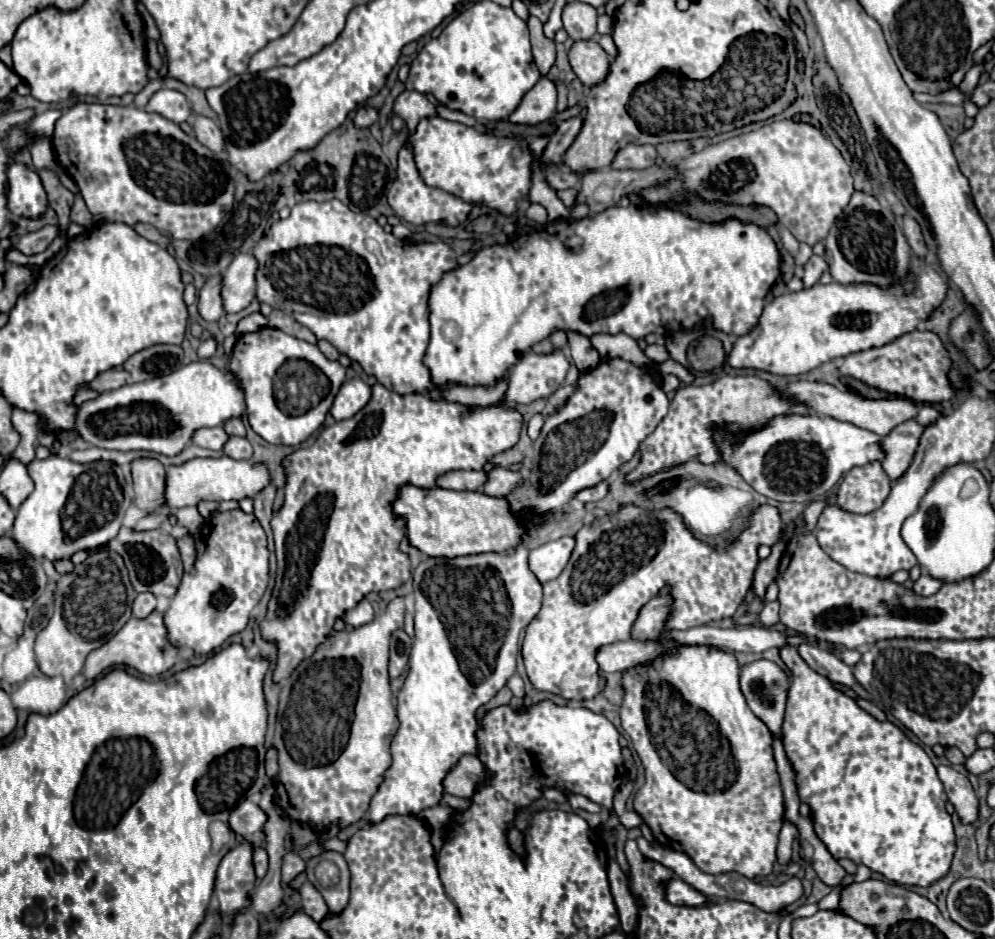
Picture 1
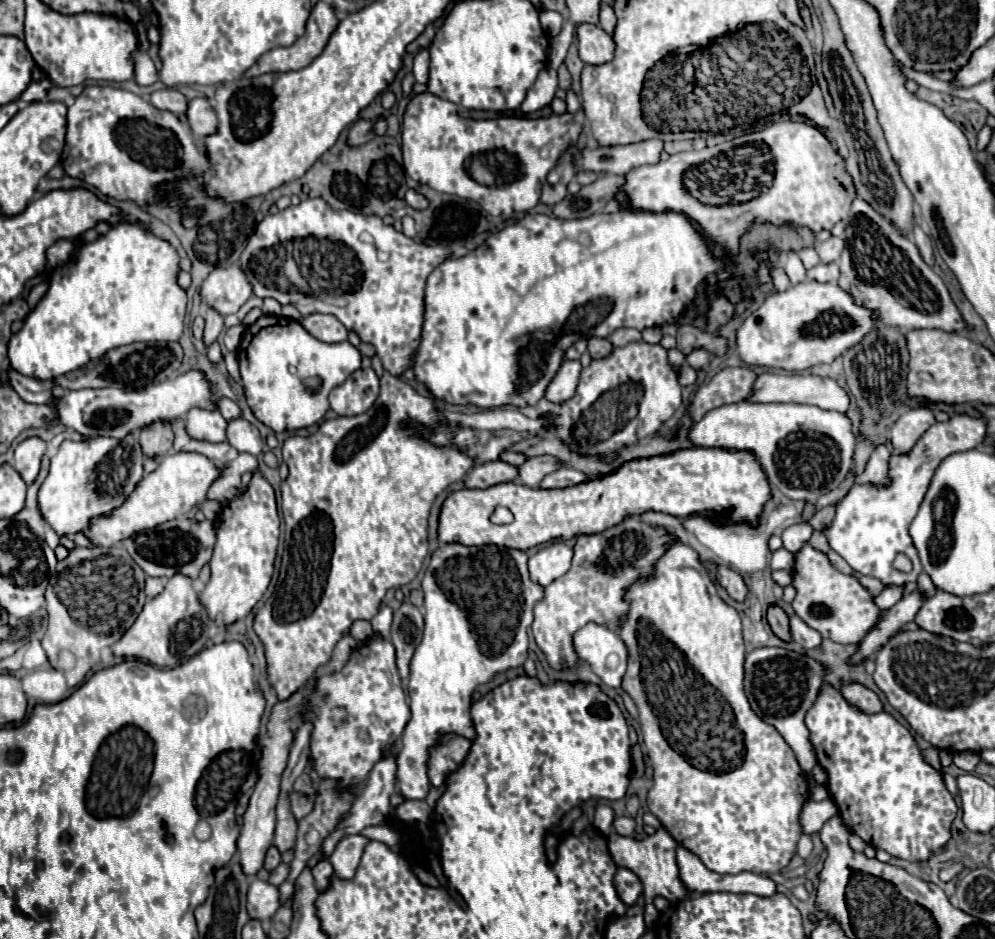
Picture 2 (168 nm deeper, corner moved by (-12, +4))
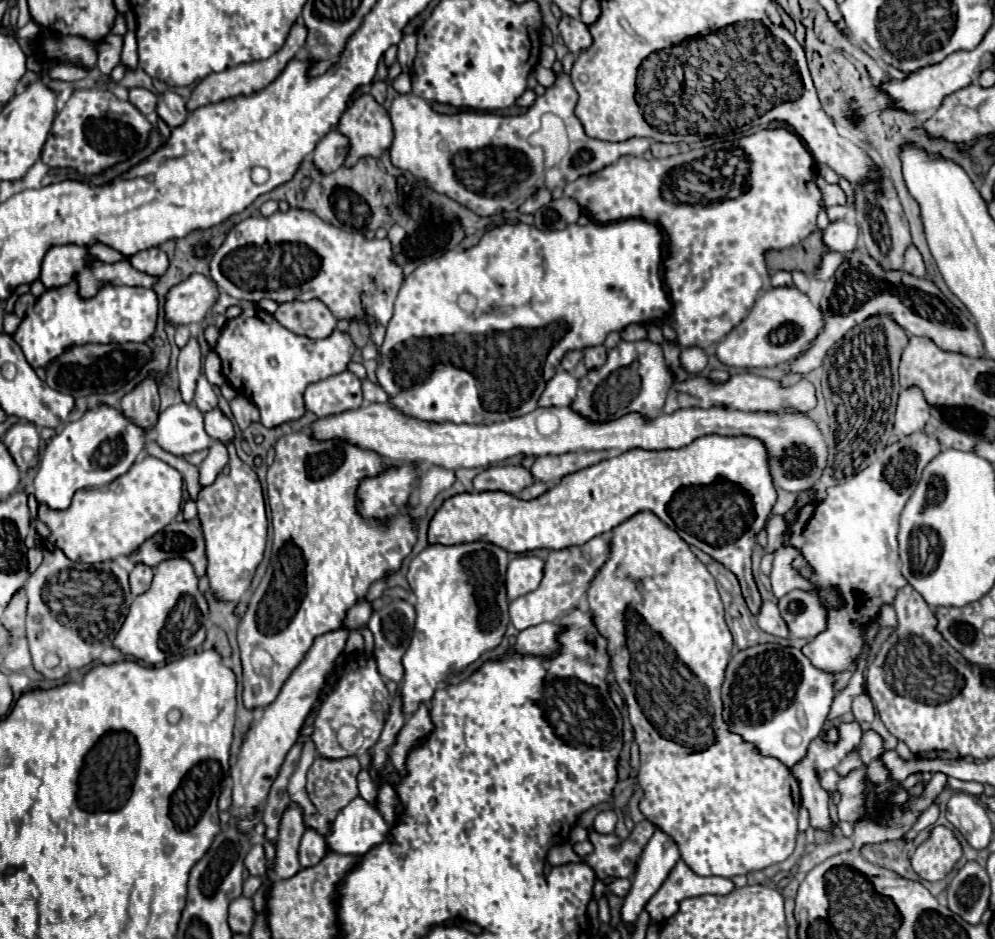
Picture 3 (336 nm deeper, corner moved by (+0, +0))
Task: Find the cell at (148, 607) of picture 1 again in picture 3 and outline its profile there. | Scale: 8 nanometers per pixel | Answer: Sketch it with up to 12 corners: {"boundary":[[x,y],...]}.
{"boundary":[[134,566],[130,572],[132,596],[140,596],[152,582],[152,568]]}

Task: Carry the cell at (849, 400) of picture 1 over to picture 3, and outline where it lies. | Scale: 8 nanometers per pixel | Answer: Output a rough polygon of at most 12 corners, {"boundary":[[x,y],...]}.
{"boundary":[[756,374],[726,384],[688,378],[674,384],[666,414],[680,408],[810,412],[808,380],[782,386]]}

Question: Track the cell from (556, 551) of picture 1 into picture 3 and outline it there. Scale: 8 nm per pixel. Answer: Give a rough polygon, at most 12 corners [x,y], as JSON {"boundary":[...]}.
{"boundary":[[516,556],[506,574],[508,598],[536,590],[544,558]]}

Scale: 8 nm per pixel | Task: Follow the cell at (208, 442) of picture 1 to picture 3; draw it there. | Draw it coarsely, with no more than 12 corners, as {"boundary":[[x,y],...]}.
{"boundary":[[186,402],[160,412],[156,442],[176,456],[212,444],[204,414]]}

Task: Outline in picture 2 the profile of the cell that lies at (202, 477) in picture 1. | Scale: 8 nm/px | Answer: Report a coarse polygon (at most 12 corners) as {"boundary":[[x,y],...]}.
{"boundary":[[166,454],[84,532],[110,548],[202,504],[220,476],[202,454]]}

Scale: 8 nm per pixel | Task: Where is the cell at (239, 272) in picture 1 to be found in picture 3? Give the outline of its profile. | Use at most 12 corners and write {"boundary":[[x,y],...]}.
{"boundary":[[204,274],[176,284],[166,298],[172,324],[204,320],[220,290]]}

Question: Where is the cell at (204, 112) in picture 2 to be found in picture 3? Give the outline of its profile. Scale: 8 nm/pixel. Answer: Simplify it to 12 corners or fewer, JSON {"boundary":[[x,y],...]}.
{"boundary":[[174,92],[158,98],[158,116],[178,128],[188,118],[186,100]]}

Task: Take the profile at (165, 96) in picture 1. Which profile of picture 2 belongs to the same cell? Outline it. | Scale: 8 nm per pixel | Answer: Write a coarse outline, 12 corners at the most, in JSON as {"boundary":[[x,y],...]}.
{"boundary":[[156,90],[150,102],[182,114],[188,100],[178,90]]}

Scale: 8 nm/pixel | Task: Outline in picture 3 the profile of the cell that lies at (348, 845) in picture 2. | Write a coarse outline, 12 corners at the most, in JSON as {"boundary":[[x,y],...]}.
{"boundary":[[360,796],[336,816],[326,844],[362,856],[388,834]]}

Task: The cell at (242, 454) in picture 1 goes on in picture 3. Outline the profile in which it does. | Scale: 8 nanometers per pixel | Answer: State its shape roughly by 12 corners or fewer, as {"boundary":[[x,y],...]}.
{"boundary":[[214,408],[204,414],[212,440],[234,444],[232,422]]}

